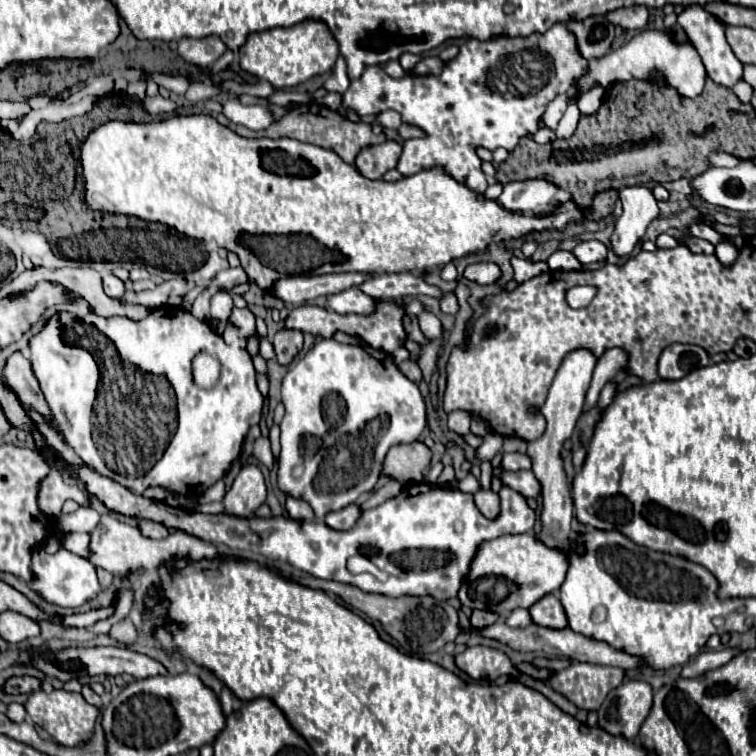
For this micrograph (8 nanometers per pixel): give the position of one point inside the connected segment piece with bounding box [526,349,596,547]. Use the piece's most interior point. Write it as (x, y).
(563, 407)

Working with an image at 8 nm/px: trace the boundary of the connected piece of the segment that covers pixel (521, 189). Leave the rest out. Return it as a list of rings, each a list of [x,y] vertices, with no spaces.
[[[524,179],[506,183],[498,201],[510,211],[532,215],[550,213],[564,199],[566,195],[560,195],[560,187],[552,189],[552,183],[544,179]]]

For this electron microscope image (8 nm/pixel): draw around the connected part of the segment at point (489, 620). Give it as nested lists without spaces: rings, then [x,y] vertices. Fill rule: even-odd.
[[[474,611],[472,617],[470,617],[470,623],[472,623],[474,629],[484,629],[484,627],[490,627],[496,619],[498,619],[496,613],[490,613],[490,611]]]

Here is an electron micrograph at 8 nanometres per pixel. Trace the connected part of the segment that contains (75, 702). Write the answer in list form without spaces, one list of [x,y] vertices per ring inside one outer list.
[[[42,689],[34,691],[26,701],[26,711],[34,723],[38,723],[42,729],[46,729],[52,735],[52,739],[58,745],[68,745],[68,747],[78,747],[80,743],[86,743],[92,737],[100,715],[98,707],[90,705],[80,693],[68,693],[64,689],[58,691],[54,689],[52,693],[44,693]]]

